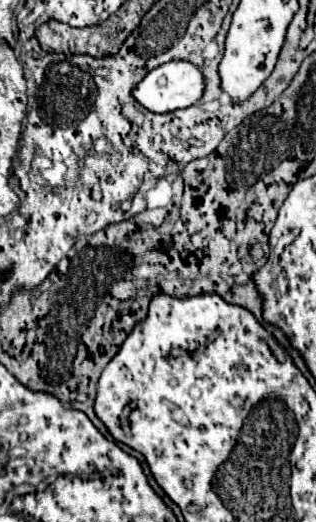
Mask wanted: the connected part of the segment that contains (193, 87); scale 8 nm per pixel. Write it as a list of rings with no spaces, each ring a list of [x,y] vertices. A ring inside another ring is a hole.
[[[169,61],[163,63],[159,67],[155,67],[153,71],[149,71],[143,81],[133,89],[133,97],[149,111],[153,113],[167,113],[167,111],[175,111],[175,109],[185,109],[195,105],[201,95],[205,91],[205,79],[203,73],[199,71],[199,67],[195,67],[193,63],[187,61]]]

